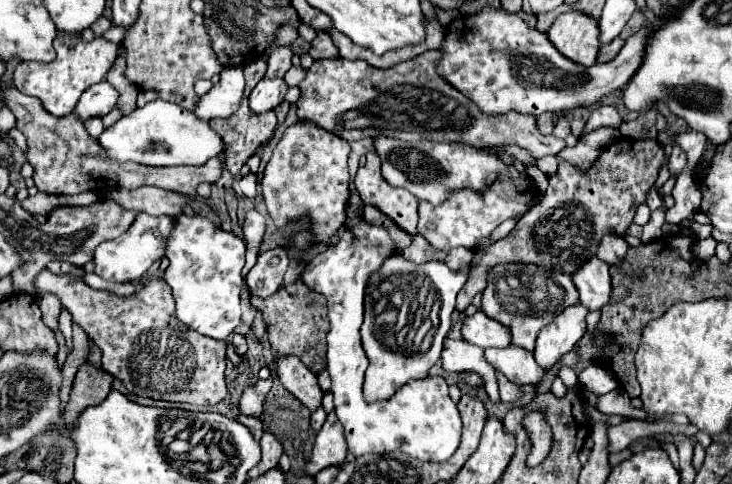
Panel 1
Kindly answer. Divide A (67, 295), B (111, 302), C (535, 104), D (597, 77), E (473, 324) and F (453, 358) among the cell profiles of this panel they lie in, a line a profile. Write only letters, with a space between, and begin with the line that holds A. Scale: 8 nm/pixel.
A B
C D
E
F

